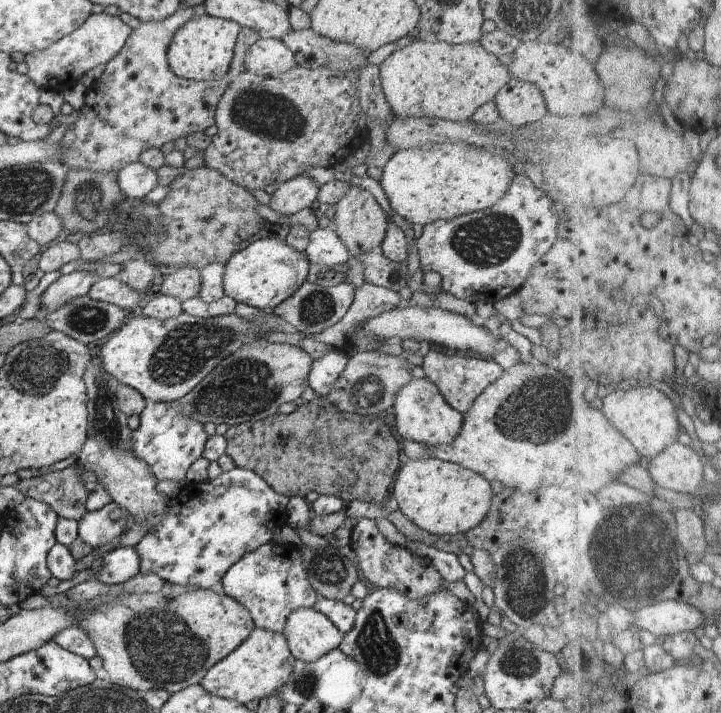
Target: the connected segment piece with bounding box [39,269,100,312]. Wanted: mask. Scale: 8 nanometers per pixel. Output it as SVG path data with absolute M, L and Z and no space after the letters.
M79 269L72 274L61 275L40 294L39 310L56 312L56 308L64 306L66 302L88 295L88 290L98 279L94 272Z

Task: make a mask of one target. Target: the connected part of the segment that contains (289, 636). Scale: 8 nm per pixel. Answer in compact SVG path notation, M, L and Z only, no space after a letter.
M315 607L292 612L282 632L292 656L302 663L320 660L344 640L344 634Z

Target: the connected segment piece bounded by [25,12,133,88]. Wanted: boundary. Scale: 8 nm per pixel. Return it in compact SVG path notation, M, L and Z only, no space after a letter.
M92 13L78 30L63 36L58 42L44 50L25 54L28 78L41 88L61 87L65 82L79 82L86 72L100 64L107 64L120 54L126 39L133 29L120 16Z

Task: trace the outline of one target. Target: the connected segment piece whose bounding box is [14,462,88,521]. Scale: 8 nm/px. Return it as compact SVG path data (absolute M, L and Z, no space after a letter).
M77 464L61 471L20 480L14 486L24 496L51 506L59 517L78 521L88 511L88 490L82 482L82 472L78 470Z

